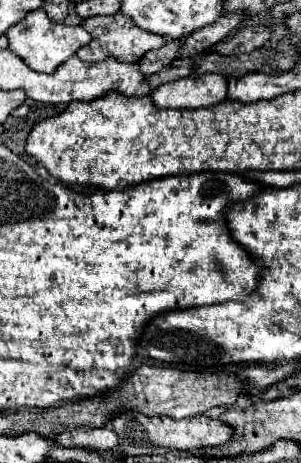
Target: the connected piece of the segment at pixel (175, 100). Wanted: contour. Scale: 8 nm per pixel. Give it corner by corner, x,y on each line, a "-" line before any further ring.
218,74
180,78
152,92
152,102
158,108
204,108
222,100
226,100
226,78

